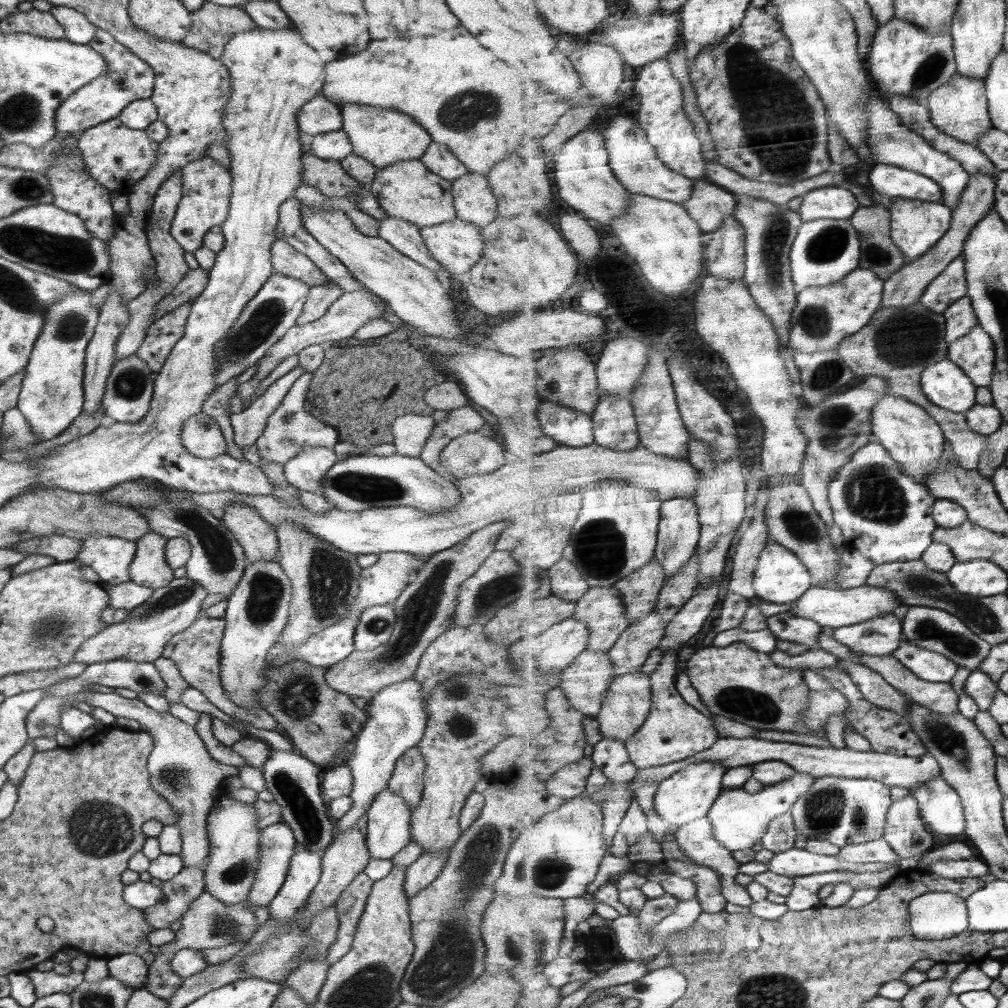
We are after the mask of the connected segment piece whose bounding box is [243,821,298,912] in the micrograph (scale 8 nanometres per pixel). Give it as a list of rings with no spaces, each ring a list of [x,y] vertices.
[[[281,821],[264,828],[260,832],[260,855],[254,883],[248,898],[243,903],[252,912],[254,906],[268,906],[286,882],[286,872],[292,856],[296,854],[296,838],[292,830]]]

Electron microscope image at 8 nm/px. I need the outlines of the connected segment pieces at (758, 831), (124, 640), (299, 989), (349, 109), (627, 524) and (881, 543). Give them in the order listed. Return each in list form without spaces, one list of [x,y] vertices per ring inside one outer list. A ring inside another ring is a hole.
[[[797,772],[789,780],[776,785],[768,785],[756,794],[750,794],[743,788],[724,791],[708,814],[718,842],[732,852],[762,844],[772,822],[778,816],[792,814],[793,806],[815,785],[816,781],[817,778],[813,774]]]
[[[186,576],[174,577],[166,586],[155,589],[146,602],[128,611],[128,617],[124,621],[105,625],[104,630],[83,642],[80,650],[74,655],[74,661],[87,665],[116,659],[153,663],[164,656],[175,634],[186,630],[202,615],[203,600],[206,596],[208,594],[202,584]]]
[[[327,960],[302,963],[284,980],[284,986],[294,989],[308,1006],[312,1006],[313,1002],[317,1001],[321,987],[324,986],[329,965]]]
[[[346,103],[340,106],[343,118],[342,130],[348,135],[353,154],[365,158],[372,166],[381,169],[395,162],[416,160],[426,153],[432,137],[414,118],[389,108]]]
[[[604,481],[590,487],[584,493],[583,509],[573,527],[572,538],[565,550],[564,558],[579,566],[591,588],[617,586],[618,582],[645,568],[656,558],[664,505],[661,495],[657,490],[636,487],[626,481]]]
[[[877,439],[860,449],[853,460],[838,473],[832,481],[830,500],[835,510],[835,522],[842,528],[846,543],[866,553],[878,565],[896,561],[920,560],[935,543],[934,535],[940,526],[935,518],[935,505],[939,499],[924,483],[918,483],[912,476],[902,472],[902,464]]]

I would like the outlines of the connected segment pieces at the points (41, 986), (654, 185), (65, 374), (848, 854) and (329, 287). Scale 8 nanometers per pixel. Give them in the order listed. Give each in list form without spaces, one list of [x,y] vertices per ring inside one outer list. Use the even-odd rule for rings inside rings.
[[[36,968],[27,970],[27,975],[34,985],[37,998],[45,997],[46,994],[72,994],[85,977],[82,970],[71,971],[70,974],[58,974],[53,970],[41,972]]]
[[[614,115],[611,121],[609,121],[609,117],[606,117],[606,119],[596,121],[596,123],[597,122],[607,138],[607,147],[611,154],[611,166],[617,174],[617,177],[621,179],[632,192],[658,197],[667,201],[678,202],[680,204],[683,204],[693,197],[696,180],[688,178],[685,174],[678,171],[674,171],[671,167],[666,165],[666,162],[659,157],[657,146],[654,146],[649,141],[646,129],[642,128],[638,120],[625,115]]]
[[[83,290],[68,293],[45,308],[42,332],[30,353],[17,408],[22,412],[40,442],[62,434],[84,406],[84,360],[86,348],[98,324],[99,310],[91,303],[93,294]]]
[[[884,837],[868,843],[849,845],[841,850],[838,858],[840,862],[846,860],[856,866],[860,863],[898,863],[901,860],[898,852]]]
[[[328,283],[327,285],[313,286],[306,297],[303,311],[297,318],[296,325],[305,325],[325,315],[329,306],[341,297],[343,289],[339,284]]]

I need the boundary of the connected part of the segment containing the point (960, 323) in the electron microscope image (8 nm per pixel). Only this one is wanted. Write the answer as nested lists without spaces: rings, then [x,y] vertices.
[[[969,294],[950,306],[945,315],[947,318],[946,342],[949,342],[950,346],[980,325],[979,316]]]

